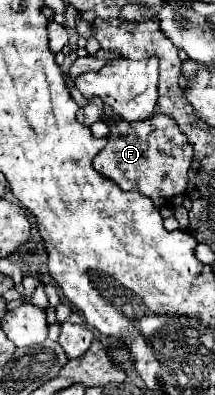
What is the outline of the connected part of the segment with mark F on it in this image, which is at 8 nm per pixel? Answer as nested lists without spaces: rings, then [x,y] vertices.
[[[155,111],[149,121],[107,121],[107,125],[111,129],[107,145],[93,159],[93,169],[97,173],[111,179],[123,191],[141,191],[153,201],[153,205],[157,205],[157,209],[169,207],[175,195],[187,191],[187,171],[193,161],[193,147],[171,117]]]

